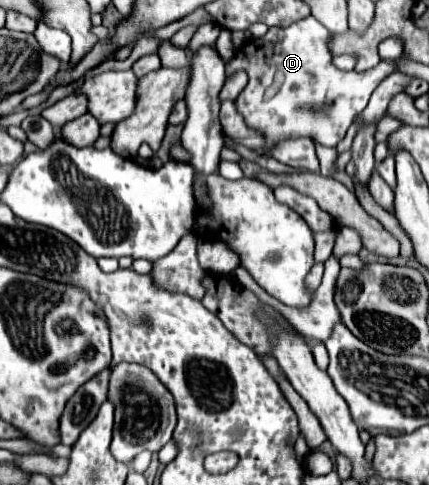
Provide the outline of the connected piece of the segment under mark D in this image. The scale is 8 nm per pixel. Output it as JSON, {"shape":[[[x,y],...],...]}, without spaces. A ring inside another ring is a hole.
{"shape":[[[306,16],[286,28],[270,28],[264,38],[252,38],[248,40],[236,56],[226,64],[226,72],[246,70],[248,72],[248,84],[236,98],[236,106],[240,112],[244,112],[244,118],[248,118],[248,126],[262,128],[264,136],[268,136],[268,144],[274,144],[282,138],[294,138],[294,136],[308,136],[316,138],[322,146],[336,146],[344,136],[354,118],[366,108],[370,94],[376,90],[376,86],[390,76],[392,72],[398,72],[396,60],[380,60],[378,66],[366,70],[366,72],[344,72],[338,70],[332,64],[330,54],[330,32],[314,20],[314,16]]]}

